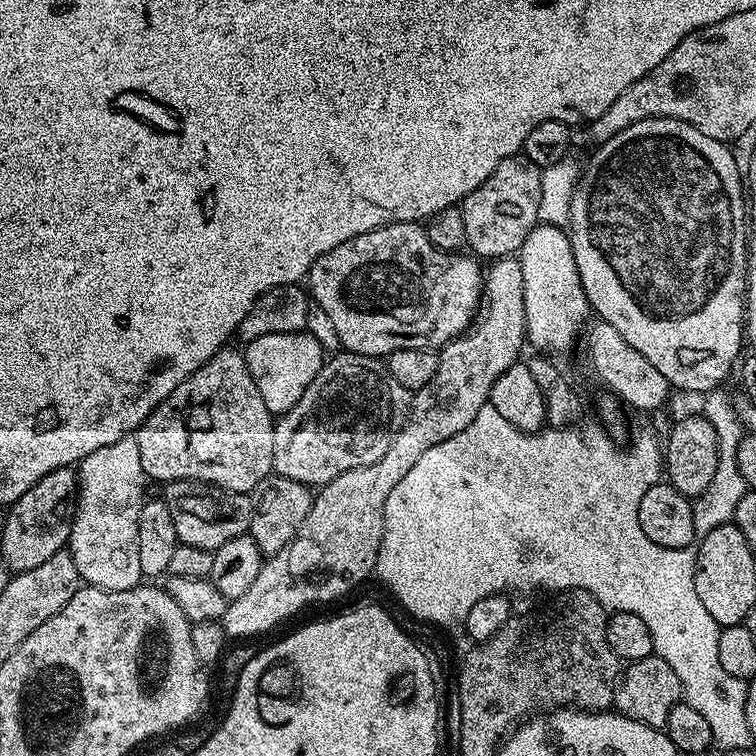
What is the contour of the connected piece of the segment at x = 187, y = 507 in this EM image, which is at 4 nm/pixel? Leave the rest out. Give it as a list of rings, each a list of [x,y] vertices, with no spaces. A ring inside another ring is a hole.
[[[170,480],[163,485],[162,499],[174,518],[177,541],[186,546],[198,546],[214,550],[230,538],[247,533],[252,513],[252,497],[246,492],[217,491],[216,496],[203,496],[201,484],[196,480]]]

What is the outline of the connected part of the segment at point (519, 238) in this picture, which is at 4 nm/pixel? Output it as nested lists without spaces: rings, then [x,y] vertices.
[[[517,154],[498,162],[494,174],[490,174],[490,178],[486,178],[486,182],[482,182],[482,186],[474,189],[459,205],[466,230],[467,247],[477,257],[488,256],[489,261],[508,258],[519,253],[522,242],[526,242],[526,234],[530,234],[530,230],[538,223],[538,202],[541,199],[542,170],[537,164],[530,162],[530,158],[526,158],[523,154]]]

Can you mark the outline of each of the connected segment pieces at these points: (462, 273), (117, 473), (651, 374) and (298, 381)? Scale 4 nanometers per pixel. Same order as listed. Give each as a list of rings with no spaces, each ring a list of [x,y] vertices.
[[[419,223],[387,224],[378,230],[370,230],[366,234],[358,234],[358,238],[350,238],[350,242],[342,242],[342,246],[334,246],[334,250],[326,250],[326,254],[322,254],[322,258],[318,258],[318,262],[314,262],[314,266],[310,266],[306,277],[306,288],[314,301],[315,307],[317,304],[324,311],[324,316],[328,319],[325,320],[327,327],[331,328],[333,337],[338,341],[338,344],[340,340],[339,347],[341,349],[377,358],[387,358],[392,352],[406,350],[407,348],[439,350],[444,345],[449,344],[456,336],[461,336],[471,326],[482,304],[484,272],[482,271],[481,261],[472,254],[467,254],[468,256],[462,255],[464,254],[459,251],[444,251],[436,248],[431,244],[425,229]]]
[[[135,435],[118,438],[102,450],[94,450],[78,465],[78,495],[74,500],[72,529],[66,551],[74,558],[85,585],[102,590],[130,590],[142,580],[138,562],[138,514],[146,493],[146,477]]]
[[[603,322],[594,324],[587,329],[588,364],[592,367],[593,374],[627,407],[629,404],[640,412],[652,412],[655,408],[662,407],[668,400],[668,392],[670,393],[670,386],[666,378],[662,378],[662,373],[647,358],[642,358],[642,354],[638,354],[638,350],[634,350],[634,346],[630,346],[630,342],[626,342],[626,338],[614,330],[614,326]]]
[[[311,331],[291,332],[290,334],[266,334],[262,338],[247,341],[243,349],[244,361],[254,378],[254,386],[258,386],[258,394],[262,394],[262,402],[266,402],[266,410],[273,414],[289,412],[302,398],[306,386],[314,382],[318,370],[326,359],[326,348],[318,342]]]

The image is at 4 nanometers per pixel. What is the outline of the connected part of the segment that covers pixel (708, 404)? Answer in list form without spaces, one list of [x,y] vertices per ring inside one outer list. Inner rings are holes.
[[[713,389],[704,397],[704,404],[700,408],[701,413],[712,426],[718,435],[719,460],[718,468],[715,470],[713,481],[710,482],[703,494],[693,501],[692,513],[694,514],[694,530],[697,539],[710,534],[710,531],[718,526],[731,523],[736,515],[738,502],[742,500],[748,491],[745,479],[742,478],[737,464],[738,442],[744,435],[744,427],[737,418],[735,403],[732,398],[724,392],[725,389]]]

